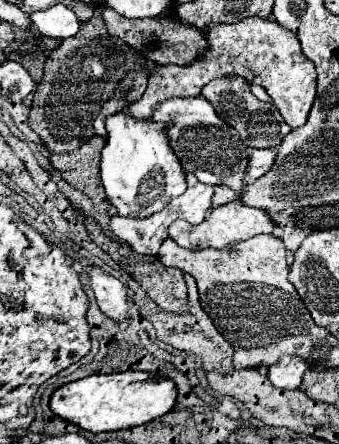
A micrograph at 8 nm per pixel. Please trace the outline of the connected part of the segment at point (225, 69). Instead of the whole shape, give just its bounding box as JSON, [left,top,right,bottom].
[128,18,316,128]

